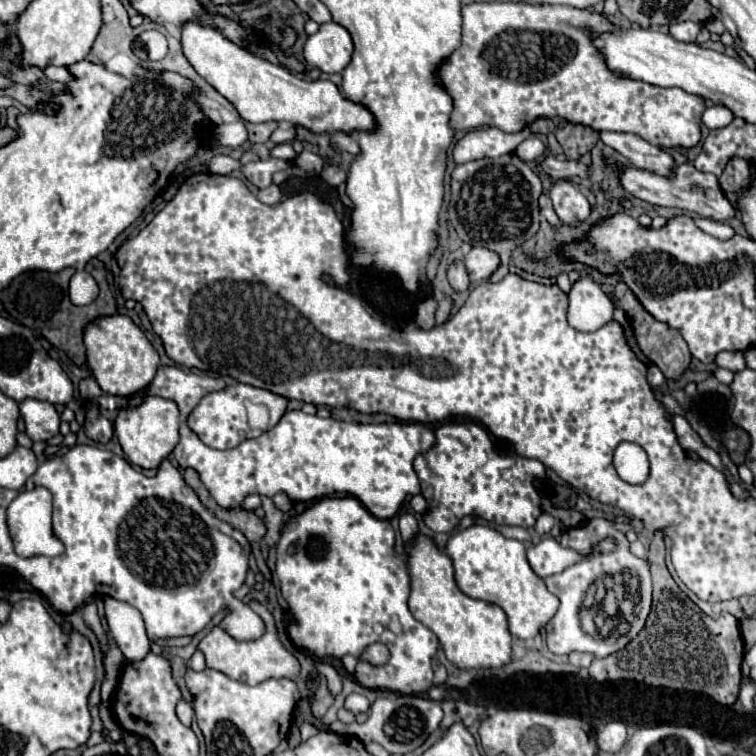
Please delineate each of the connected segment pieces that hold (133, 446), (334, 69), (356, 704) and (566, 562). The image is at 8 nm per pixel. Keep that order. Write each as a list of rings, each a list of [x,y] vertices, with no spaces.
[[[147,395],[139,405],[119,411],[115,419],[115,433],[133,465],[143,469],[157,469],[179,441],[179,409],[169,399]]]
[[[323,23],[305,43],[305,61],[325,73],[339,73],[347,67],[353,55],[353,41],[339,23]]]
[[[347,697],[347,711],[351,711],[351,713],[367,713],[369,711],[369,707],[371,707],[371,703],[369,703],[369,699],[367,697]]]
[[[551,535],[543,537],[537,545],[529,547],[529,551],[527,551],[527,561],[529,561],[531,569],[543,579],[549,575],[561,573],[565,567],[571,567],[581,559],[585,559],[585,557],[579,551],[563,547]]]

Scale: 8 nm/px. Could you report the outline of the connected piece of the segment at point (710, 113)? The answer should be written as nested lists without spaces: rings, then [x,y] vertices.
[[[711,105],[705,109],[703,113],[703,123],[709,127],[709,129],[721,129],[721,127],[727,127],[731,121],[733,121],[733,113],[727,109],[727,107],[721,107],[721,105]]]

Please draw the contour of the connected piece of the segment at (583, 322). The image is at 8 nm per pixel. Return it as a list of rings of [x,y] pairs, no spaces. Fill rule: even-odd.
[[[589,277],[577,279],[567,297],[567,323],[577,331],[597,331],[613,319],[611,299]]]

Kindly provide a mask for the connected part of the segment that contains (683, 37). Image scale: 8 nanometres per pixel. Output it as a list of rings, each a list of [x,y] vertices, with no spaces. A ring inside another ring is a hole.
[[[681,21],[681,23],[675,23],[669,27],[669,33],[671,37],[675,37],[677,41],[695,41],[697,33],[699,33],[699,25],[693,23],[693,21]]]

